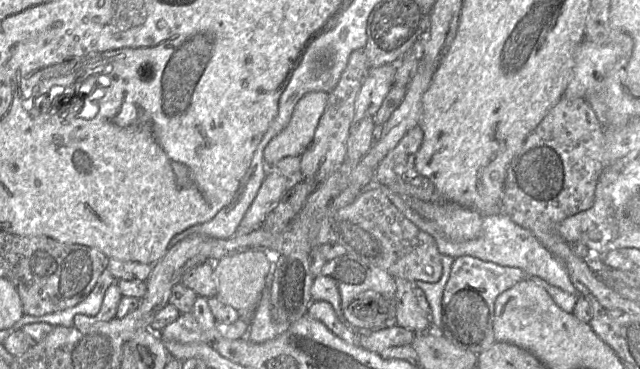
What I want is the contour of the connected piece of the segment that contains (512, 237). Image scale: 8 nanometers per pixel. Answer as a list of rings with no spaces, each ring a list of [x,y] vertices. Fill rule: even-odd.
[[[408,204],[406,205],[406,209],[403,210],[403,213],[416,226],[430,234],[435,239],[439,252],[443,254],[441,259],[442,275],[437,282],[411,282],[425,294],[429,305],[430,323],[432,323],[433,331],[436,333],[439,333],[441,323],[443,291],[450,276],[451,266],[454,260],[453,258],[457,258],[458,256],[467,255],[483,261],[493,262],[501,266],[520,268],[525,272],[527,277],[541,278],[550,285],[558,287],[567,293],[578,295],[563,262],[544,248],[539,240],[529,230],[513,222],[510,217],[502,211],[501,206],[499,212],[483,216],[482,234],[480,237],[464,242],[451,242],[446,239],[441,229],[434,221],[420,216],[415,210],[410,208]]]

